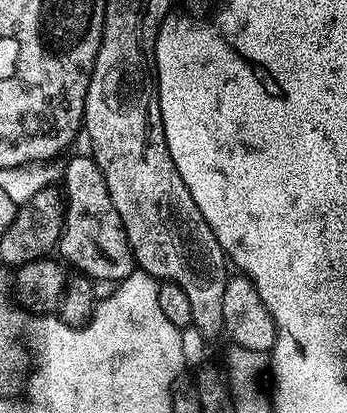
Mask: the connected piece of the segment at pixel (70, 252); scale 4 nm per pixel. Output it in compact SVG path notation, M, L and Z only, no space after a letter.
M91 154L76 155L72 160L67 160L62 181L66 190L66 210L58 251L63 262L68 265L73 263L81 276L93 281L126 278L134 270L132 247L128 243L122 217L118 217L118 209L114 209L102 169L98 169Z

